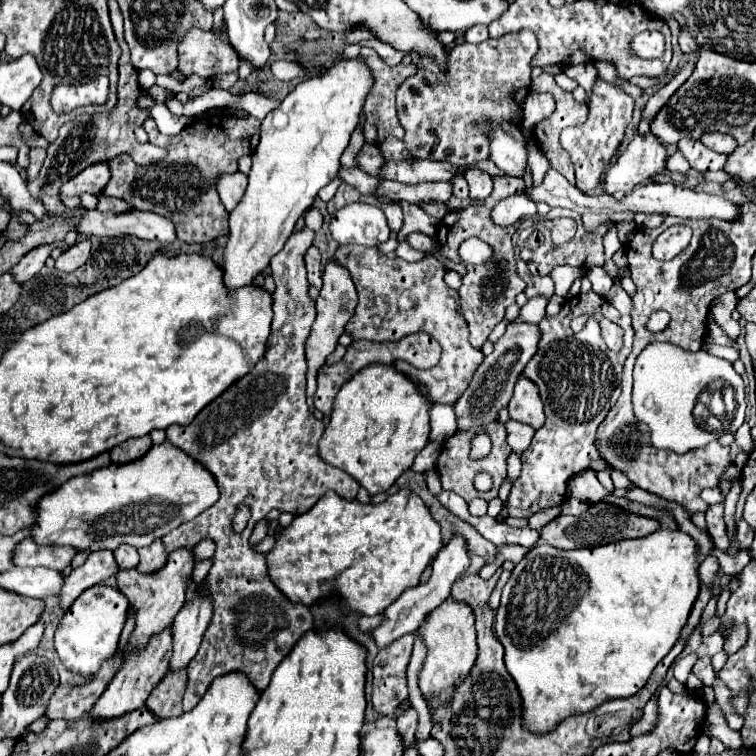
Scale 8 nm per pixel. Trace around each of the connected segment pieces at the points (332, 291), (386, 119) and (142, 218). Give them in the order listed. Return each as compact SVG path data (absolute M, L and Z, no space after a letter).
M329 262L325 272L323 272L323 288L321 288L321 294L317 298L317 318L311 326L311 334L305 342L305 356L307 356L306 394L308 397L314 395L317 389L317 372L325 364L327 356L335 350L337 338L345 332L345 324L349 322L355 306L357 306L357 292L355 292L355 286L353 286L347 270L343 270L341 266L335 266L335 262Z
M361 48L359 50L359 58L363 58L365 66L371 70L371 76L373 76L373 88L369 90L367 98L365 98L365 104L363 104L363 110L365 110L365 124L363 124L363 134L365 134L365 142L367 144L377 144L381 146L385 142L387 136L395 136L399 140L403 140L403 128L399 126L399 120L395 116L395 90L413 74L417 74L417 66L415 64L399 64L399 66L387 66L377 54L375 50L371 48Z
M87 210L81 214L75 230L87 238L135 236L141 240L157 240L167 244L175 240L175 226L171 220L139 210L131 210L127 214L103 214L97 210Z

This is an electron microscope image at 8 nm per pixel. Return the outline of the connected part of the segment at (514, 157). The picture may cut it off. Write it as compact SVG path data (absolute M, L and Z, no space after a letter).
M501 122L499 126L489 124L489 158L501 168L507 176L521 176L525 174L527 152L525 152L525 138L511 122Z

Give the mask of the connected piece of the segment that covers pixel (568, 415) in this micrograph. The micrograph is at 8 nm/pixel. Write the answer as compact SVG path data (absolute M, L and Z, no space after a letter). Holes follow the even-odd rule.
M595 292L573 296L563 304L557 316L545 316L539 322L539 328L543 330L539 350L525 366L523 376L537 384L539 396L545 404L547 420L543 428L535 432L527 452L523 452L523 472L509 494L507 510L509 516L517 518L529 518L543 508L561 504L567 496L569 480L579 470L595 468L596 471L601 471L607 468L605 460L599 458L595 446L595 432L621 394L623 362L631 352L634 340L631 318L621 316L605 298L597 296ZM581 314L603 314L611 322L619 324L623 328L621 352L613 352L607 348L605 340L601 338L599 320L593 316L589 316L581 332L573 334L569 322Z

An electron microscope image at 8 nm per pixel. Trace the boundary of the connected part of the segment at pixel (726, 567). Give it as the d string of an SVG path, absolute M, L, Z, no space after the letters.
M709 550L707 554L699 554L699 558L697 558L697 562L703 562L707 556L715 556L717 558L717 562L719 562L719 566L721 566L721 570L725 572L725 574L729 574L729 576L737 576L737 574L741 574L741 570L751 562L751 558L749 558L749 554L745 552L745 550L741 550L741 552L737 552L735 556L727 556L727 554L723 554L723 552L719 552L719 550Z

